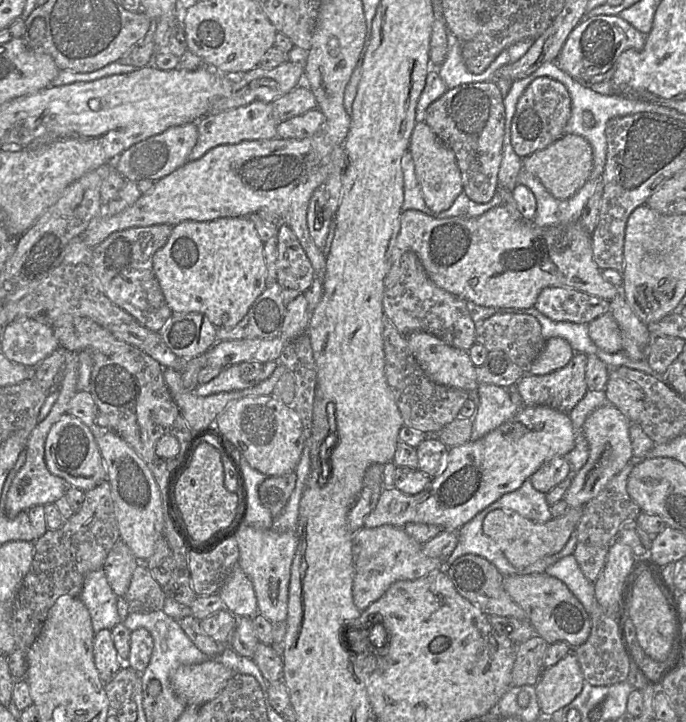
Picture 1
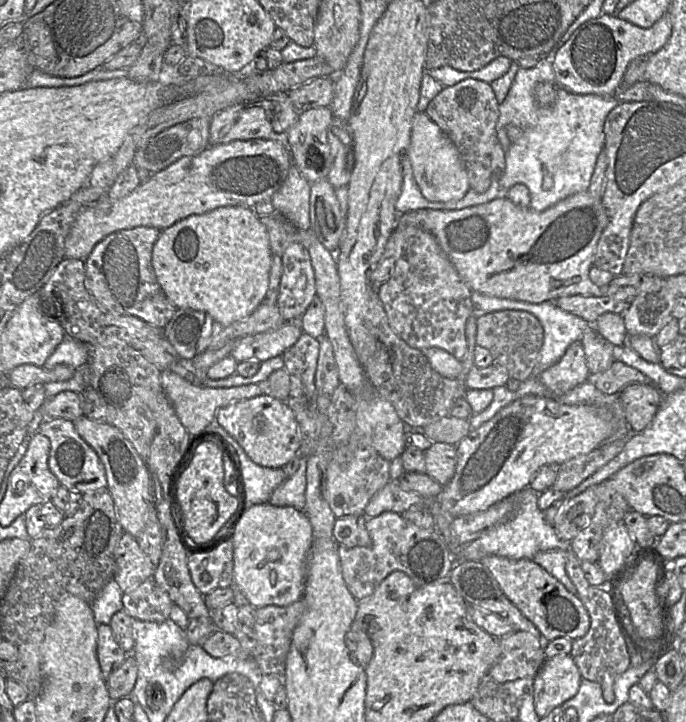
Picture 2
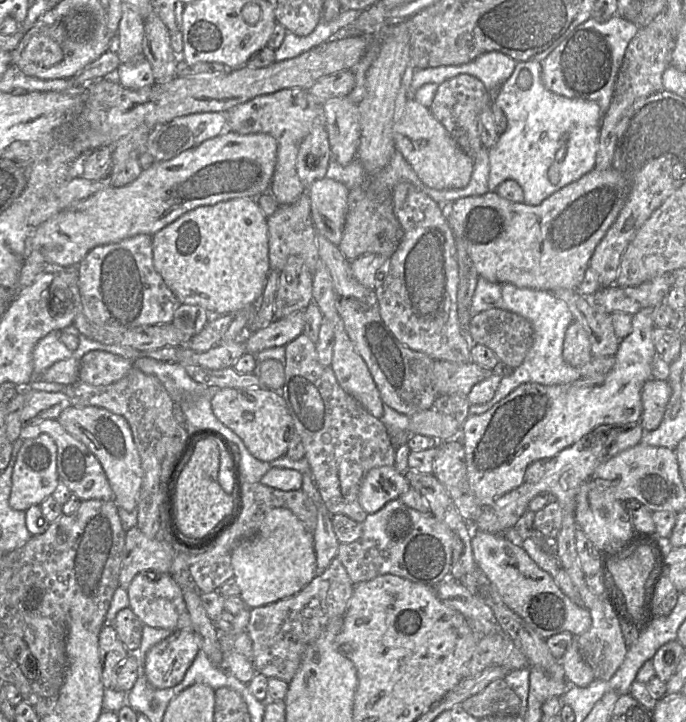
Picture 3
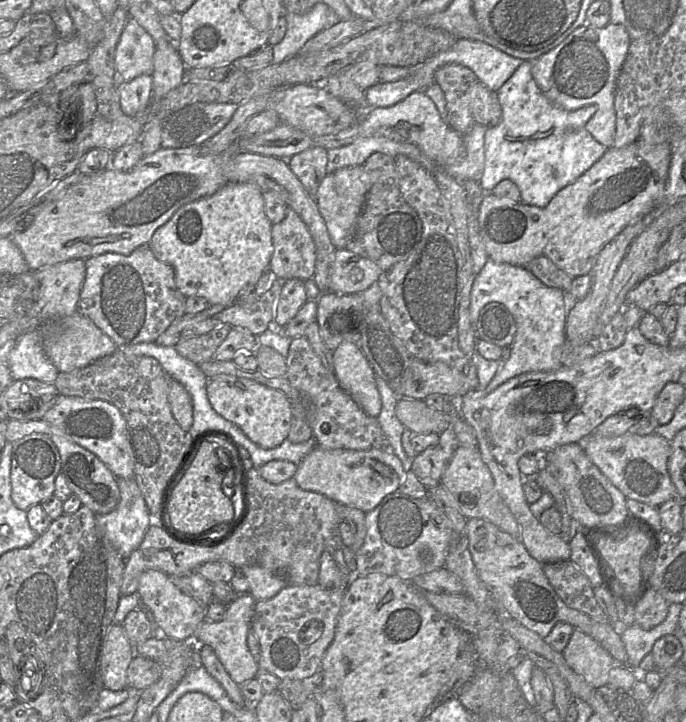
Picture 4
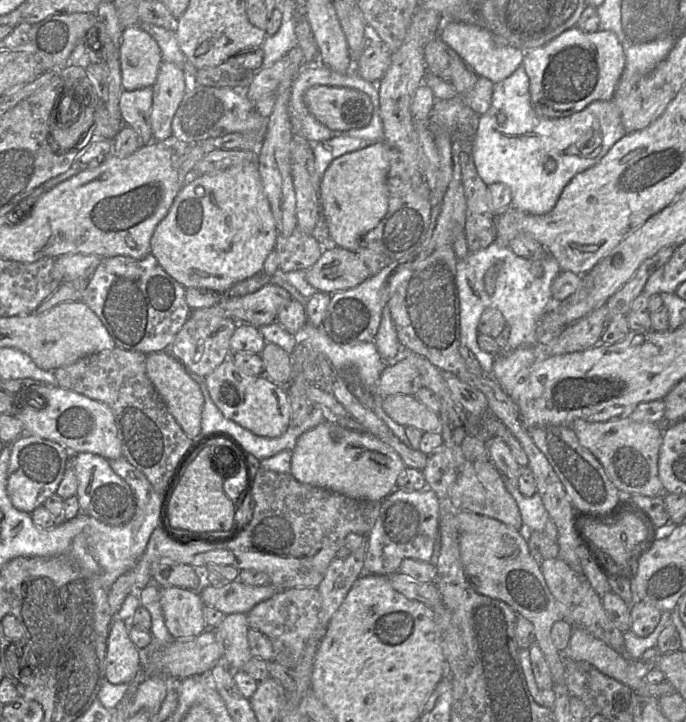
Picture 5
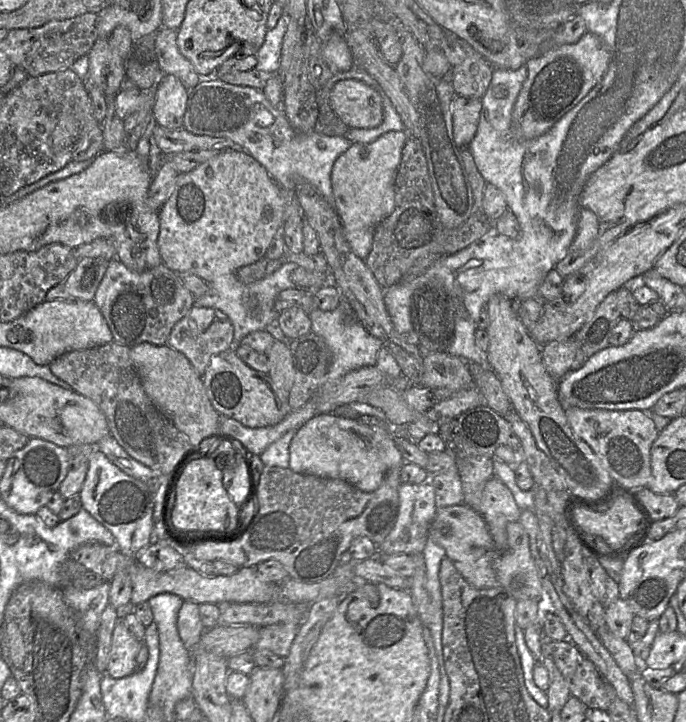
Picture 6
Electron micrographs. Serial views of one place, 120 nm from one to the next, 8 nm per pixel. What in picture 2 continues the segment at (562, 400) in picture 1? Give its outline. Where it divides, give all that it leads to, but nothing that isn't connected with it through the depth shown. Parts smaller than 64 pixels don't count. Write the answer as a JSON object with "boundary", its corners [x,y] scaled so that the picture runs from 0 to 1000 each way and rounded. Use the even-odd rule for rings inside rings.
{"boundary":[[[845,472],[825,483],[816,499],[786,519],[787,529],[809,547],[818,548],[856,528],[859,512]]]}

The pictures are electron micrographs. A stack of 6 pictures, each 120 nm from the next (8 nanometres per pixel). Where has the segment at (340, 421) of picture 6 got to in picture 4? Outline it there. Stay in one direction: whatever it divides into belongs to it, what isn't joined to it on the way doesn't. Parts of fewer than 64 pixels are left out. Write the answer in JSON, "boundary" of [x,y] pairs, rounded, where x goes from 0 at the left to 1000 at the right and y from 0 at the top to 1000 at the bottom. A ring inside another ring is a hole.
{"boundary":[[[461,616],[433,644],[427,663],[440,679],[469,684],[493,698],[519,704],[535,711],[547,705],[563,687],[580,680],[583,672],[589,668],[592,655],[590,644],[570,625],[555,625],[552,622],[483,623]]]}

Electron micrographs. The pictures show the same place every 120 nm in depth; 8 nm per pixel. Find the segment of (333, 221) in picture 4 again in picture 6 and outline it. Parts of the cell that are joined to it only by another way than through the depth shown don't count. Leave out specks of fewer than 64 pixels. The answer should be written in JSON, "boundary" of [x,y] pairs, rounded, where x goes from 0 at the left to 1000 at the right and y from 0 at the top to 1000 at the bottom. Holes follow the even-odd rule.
{"boundary":[[[571,181],[538,199],[516,198],[485,229],[485,287],[496,302],[501,327],[512,345],[531,361],[541,348],[548,314],[576,288],[576,248],[586,208],[595,193],[590,181]]]}

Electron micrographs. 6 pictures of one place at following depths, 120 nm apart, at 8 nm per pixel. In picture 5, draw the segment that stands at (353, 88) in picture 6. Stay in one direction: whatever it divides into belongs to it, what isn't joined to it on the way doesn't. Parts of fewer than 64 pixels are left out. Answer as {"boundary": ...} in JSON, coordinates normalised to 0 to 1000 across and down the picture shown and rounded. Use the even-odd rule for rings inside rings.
{"boundary":[[[456,119],[442,137],[450,157],[490,184],[531,177],[544,162],[539,134],[515,122]]]}

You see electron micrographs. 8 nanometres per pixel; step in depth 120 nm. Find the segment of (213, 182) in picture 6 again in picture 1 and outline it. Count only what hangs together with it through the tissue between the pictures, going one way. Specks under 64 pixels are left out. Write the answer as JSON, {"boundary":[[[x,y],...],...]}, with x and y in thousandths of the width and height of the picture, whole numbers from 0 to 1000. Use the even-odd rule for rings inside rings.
{"boundary":[[[362,301],[252,313],[243,337],[223,355],[223,374],[252,435],[293,434],[315,454],[344,452],[389,399],[385,337]]]}

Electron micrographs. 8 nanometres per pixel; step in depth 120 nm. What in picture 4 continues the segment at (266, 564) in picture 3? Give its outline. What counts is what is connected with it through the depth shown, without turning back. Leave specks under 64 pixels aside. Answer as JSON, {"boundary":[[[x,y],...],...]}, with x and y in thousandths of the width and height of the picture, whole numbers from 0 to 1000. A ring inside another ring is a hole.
{"boundary":[[[354,784],[348,787],[347,791],[362,803],[362,821],[366,823],[373,832],[391,831],[420,810],[414,801],[380,784]]]}

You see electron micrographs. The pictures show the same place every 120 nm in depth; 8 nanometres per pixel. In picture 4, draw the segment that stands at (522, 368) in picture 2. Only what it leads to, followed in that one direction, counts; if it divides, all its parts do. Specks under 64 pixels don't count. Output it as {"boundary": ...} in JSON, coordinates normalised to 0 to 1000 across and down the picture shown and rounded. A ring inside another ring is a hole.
{"boundary":[[[716,418],[701,428],[694,449],[695,471],[703,470],[730,482],[743,481],[752,457],[751,443],[733,421]]]}

